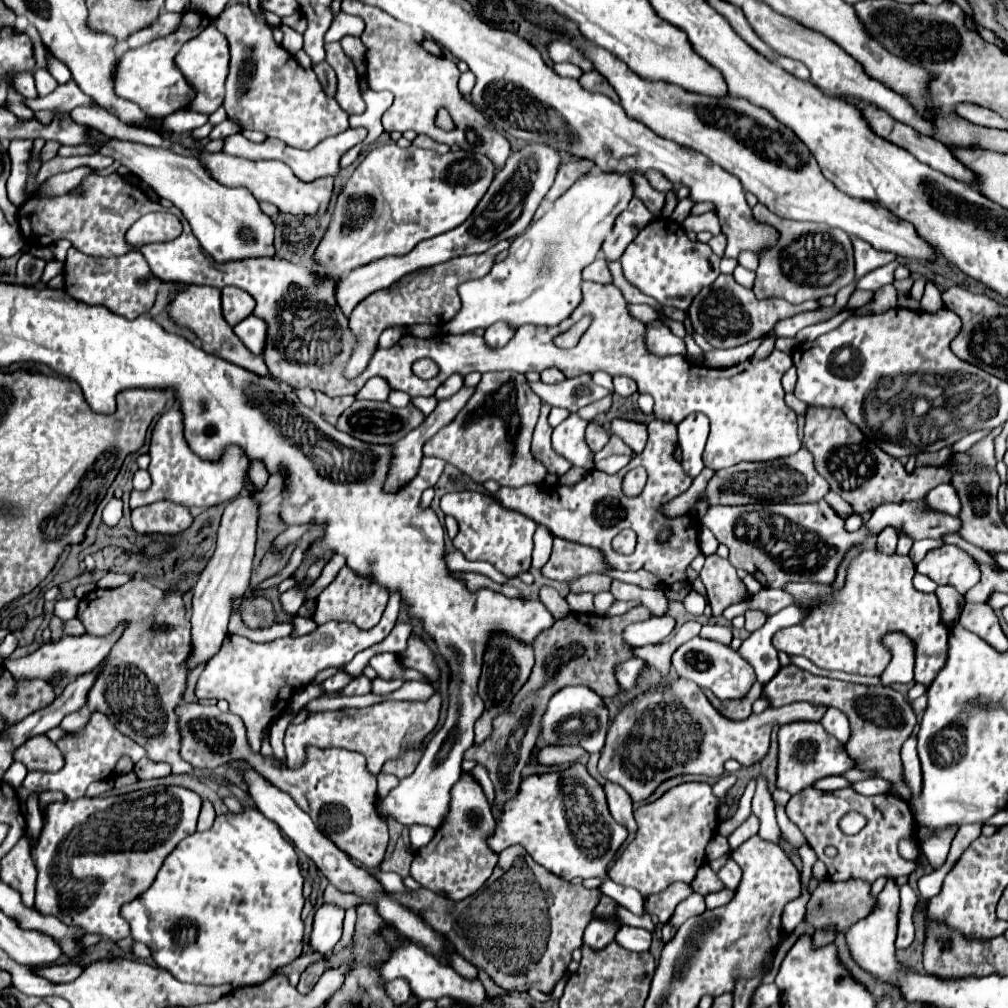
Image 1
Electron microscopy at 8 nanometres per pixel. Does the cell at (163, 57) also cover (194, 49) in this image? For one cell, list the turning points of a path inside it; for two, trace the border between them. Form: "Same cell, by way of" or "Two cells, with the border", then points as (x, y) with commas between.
Two cells, with the border (187, 106), (195, 97), (195, 91), (179, 70), (178, 65), (175, 64), (174, 59), (185, 42), (198, 36), (210, 25)

